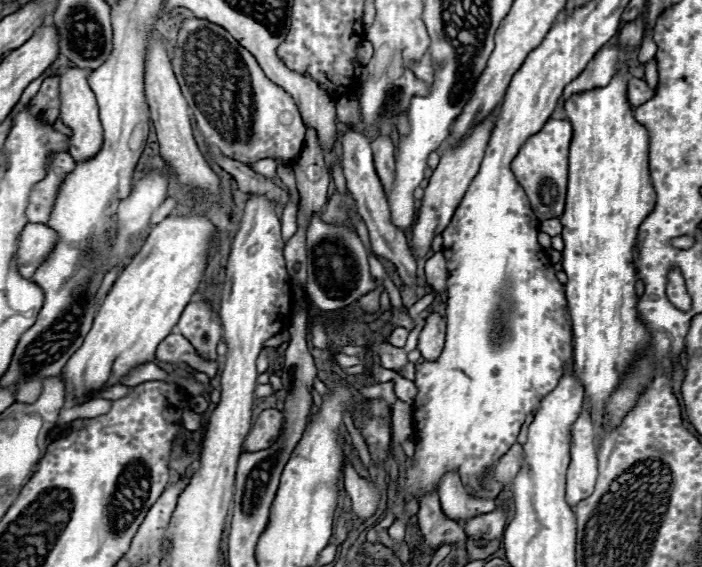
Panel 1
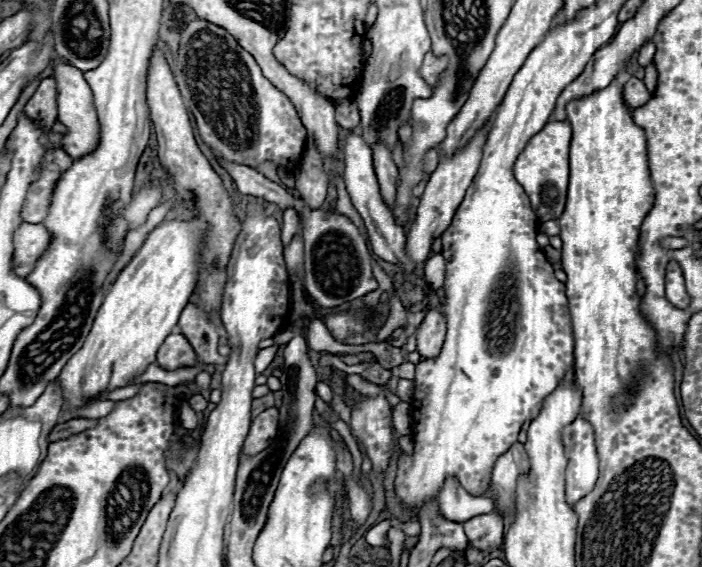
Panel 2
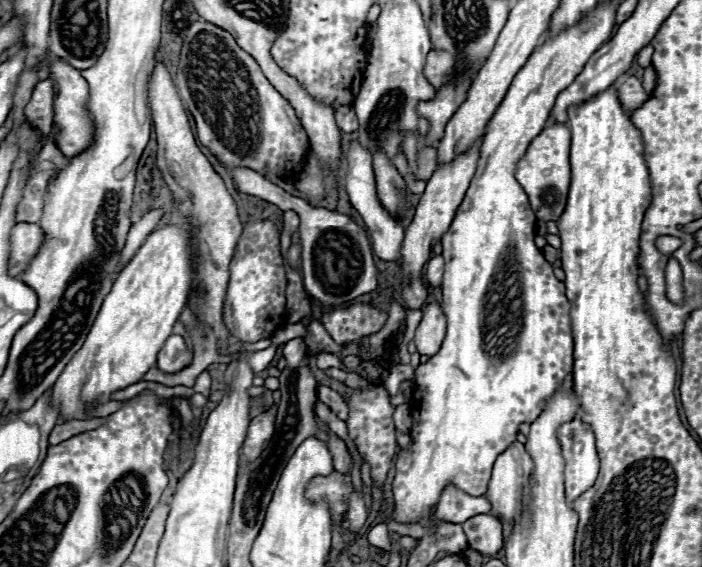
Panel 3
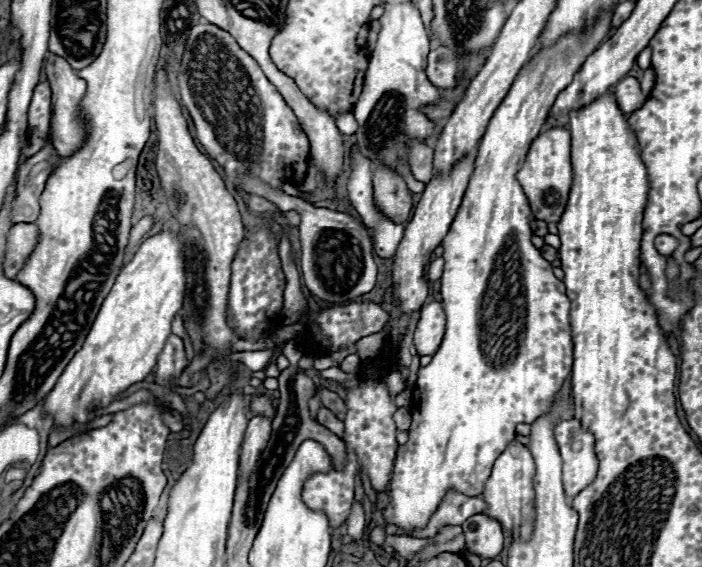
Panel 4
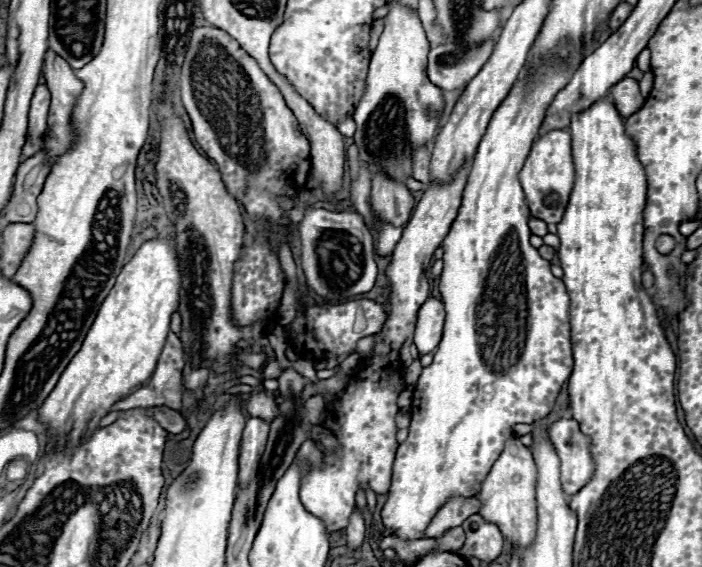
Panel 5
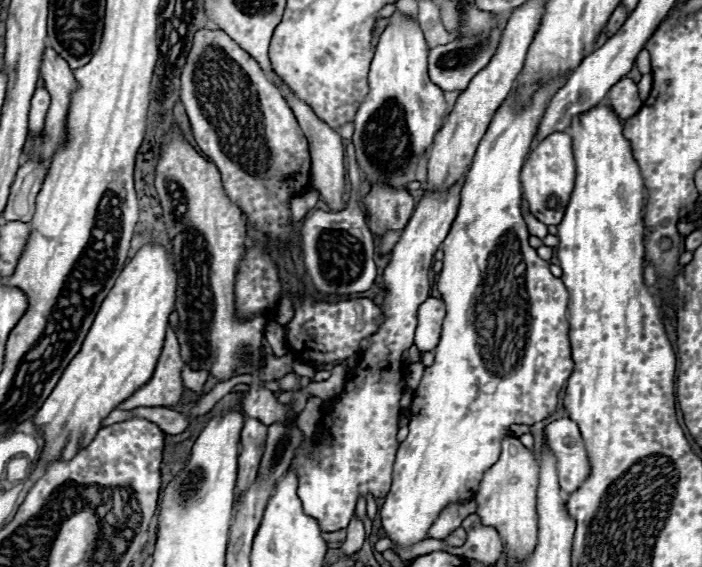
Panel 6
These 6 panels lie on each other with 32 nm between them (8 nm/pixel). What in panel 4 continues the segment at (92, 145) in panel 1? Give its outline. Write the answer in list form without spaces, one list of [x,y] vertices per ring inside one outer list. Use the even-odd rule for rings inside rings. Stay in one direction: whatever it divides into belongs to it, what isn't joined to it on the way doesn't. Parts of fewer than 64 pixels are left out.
[[[52,52],[46,54],[44,70],[46,70],[46,78],[50,82],[50,90],[52,90],[52,116],[50,116],[48,142],[52,144],[52,148],[56,150],[58,156],[70,156],[74,150],[80,148],[80,144],[84,140],[84,126],[76,112],[78,112],[80,100],[86,92],[86,82],[82,78],[78,78],[76,70],[66,60],[60,60],[60,56],[54,56]],[[54,60],[56,60],[56,64],[54,64]]]

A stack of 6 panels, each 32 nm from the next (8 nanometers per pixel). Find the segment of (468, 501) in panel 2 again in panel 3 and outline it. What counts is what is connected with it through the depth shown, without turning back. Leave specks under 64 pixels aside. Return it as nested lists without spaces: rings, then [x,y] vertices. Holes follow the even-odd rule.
[[[450,484],[450,486],[446,486],[444,494],[440,496],[431,525],[434,527],[438,522],[462,524],[464,520],[468,520],[476,514],[488,514],[488,512],[490,512],[490,502],[486,502],[484,496],[468,496]]]

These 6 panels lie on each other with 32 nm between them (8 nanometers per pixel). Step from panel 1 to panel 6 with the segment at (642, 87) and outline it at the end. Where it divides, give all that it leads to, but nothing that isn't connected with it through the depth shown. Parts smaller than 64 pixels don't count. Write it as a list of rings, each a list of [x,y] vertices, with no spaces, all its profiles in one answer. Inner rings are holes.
[[[622,78],[610,88],[604,100],[620,120],[630,120],[640,108],[642,100],[638,98],[638,88],[630,78]]]

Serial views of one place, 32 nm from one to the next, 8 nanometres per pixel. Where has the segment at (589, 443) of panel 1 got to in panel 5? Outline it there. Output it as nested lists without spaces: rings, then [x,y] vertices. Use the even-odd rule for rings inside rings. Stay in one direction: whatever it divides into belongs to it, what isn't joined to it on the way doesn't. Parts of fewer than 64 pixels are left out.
[[[560,418],[556,422],[552,422],[548,426],[548,434],[550,434],[550,442],[560,458],[560,482],[562,482],[562,490],[564,494],[572,496],[576,494],[594,474],[594,460],[590,456],[590,450],[588,450],[588,438],[580,432],[578,428],[578,422],[576,420],[570,420],[570,418]]]

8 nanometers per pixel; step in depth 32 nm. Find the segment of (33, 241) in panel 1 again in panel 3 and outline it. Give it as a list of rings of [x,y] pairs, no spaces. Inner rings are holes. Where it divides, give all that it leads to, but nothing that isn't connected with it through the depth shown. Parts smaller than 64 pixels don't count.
[[[18,222],[10,232],[10,256],[8,256],[8,274],[18,276],[28,268],[28,262],[34,258],[42,246],[44,232],[38,224]]]

